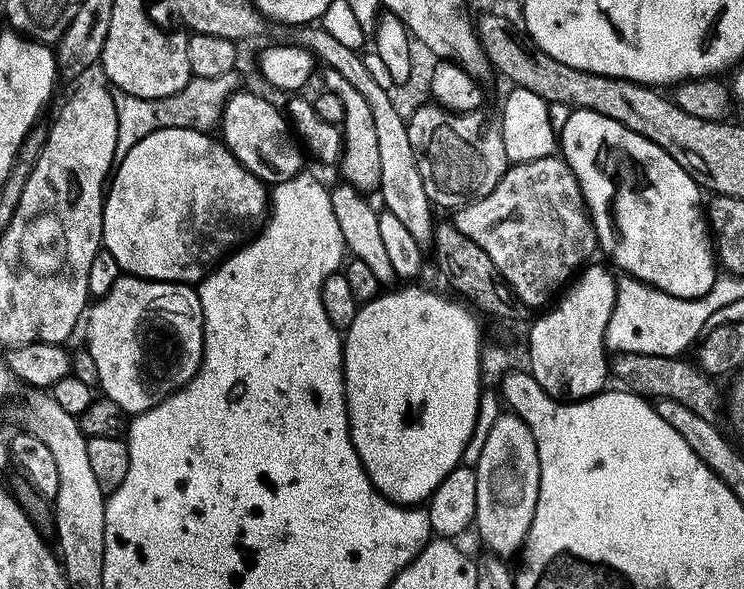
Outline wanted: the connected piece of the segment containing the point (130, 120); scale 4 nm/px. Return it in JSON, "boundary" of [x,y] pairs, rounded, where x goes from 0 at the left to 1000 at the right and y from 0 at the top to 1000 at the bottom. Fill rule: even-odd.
{"boundary":[[[310,122],[298,132],[272,132],[270,136],[259,132],[250,146],[250,153],[228,166],[212,166],[211,170],[180,166],[168,156],[152,154],[153,180],[159,187],[157,273],[167,272],[169,261],[180,255],[180,248],[185,248],[208,224],[257,221],[284,226],[285,217],[294,219],[301,202],[301,182],[306,178],[306,168],[317,161],[324,148],[320,131],[317,122]]]}

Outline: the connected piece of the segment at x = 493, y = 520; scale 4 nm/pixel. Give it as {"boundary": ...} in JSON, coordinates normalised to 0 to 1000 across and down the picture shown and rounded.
{"boundary":[[[673,703],[653,744],[653,764],[638,795],[642,812],[642,873],[638,902],[663,944],[698,946],[710,920],[718,893],[718,873],[723,866],[728,791],[723,778],[723,757],[718,737],[707,716],[692,703]]]}

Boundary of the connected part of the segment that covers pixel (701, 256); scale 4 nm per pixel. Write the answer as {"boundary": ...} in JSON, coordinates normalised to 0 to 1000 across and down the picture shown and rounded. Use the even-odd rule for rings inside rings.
{"boundary":[[[784,187],[770,188],[766,204],[755,211],[750,244],[757,272],[780,311],[796,382],[801,385],[805,419],[829,457],[833,453],[848,474],[862,475],[906,506],[937,509],[954,499],[965,467],[965,430],[949,365],[948,328],[895,255],[863,234],[863,228],[841,221],[841,214],[825,207],[825,200],[809,200],[809,194]]]}

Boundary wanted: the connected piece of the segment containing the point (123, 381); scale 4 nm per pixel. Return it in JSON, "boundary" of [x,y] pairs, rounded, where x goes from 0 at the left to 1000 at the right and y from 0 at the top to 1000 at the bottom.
{"boundary":[[[163,467],[148,499],[133,504],[116,537],[116,589],[126,608],[134,643],[133,664],[144,677],[159,683],[173,708],[200,699],[235,666],[249,659],[266,635],[274,613],[274,528],[267,494],[250,482],[219,482],[184,469]]]}

